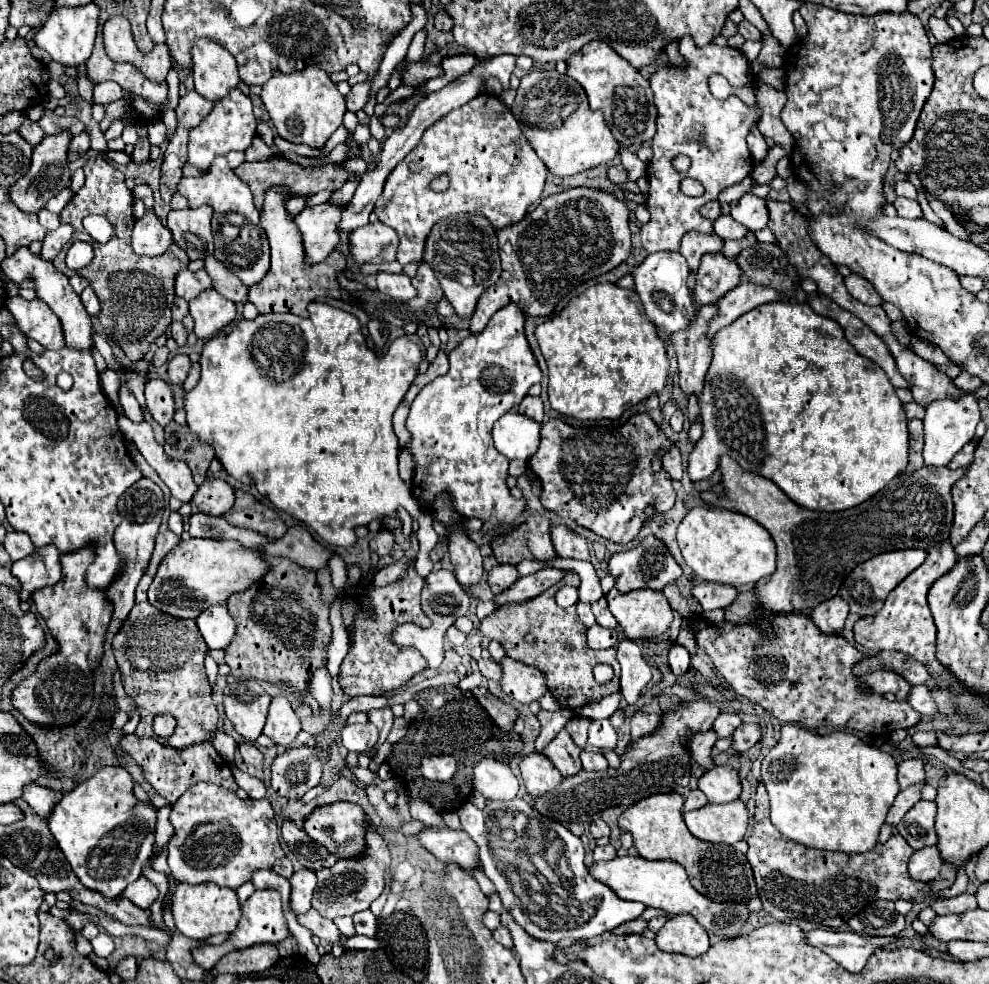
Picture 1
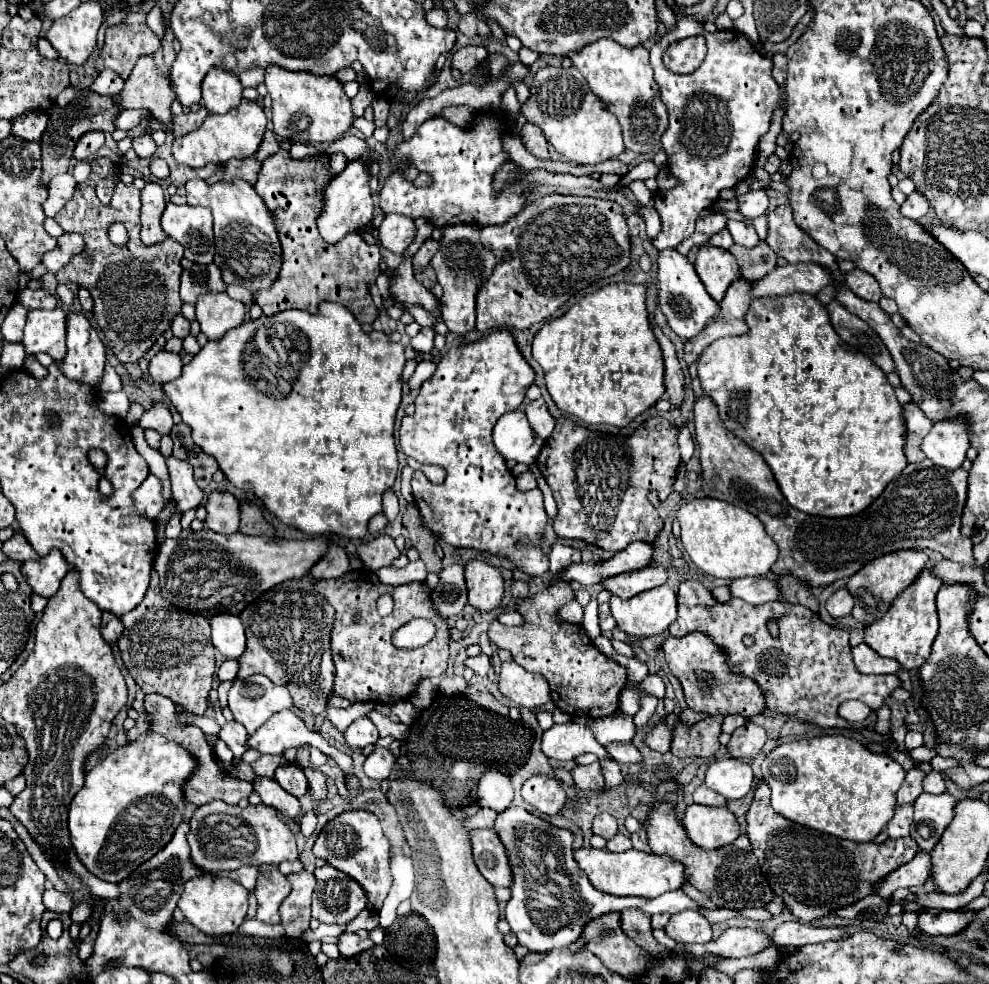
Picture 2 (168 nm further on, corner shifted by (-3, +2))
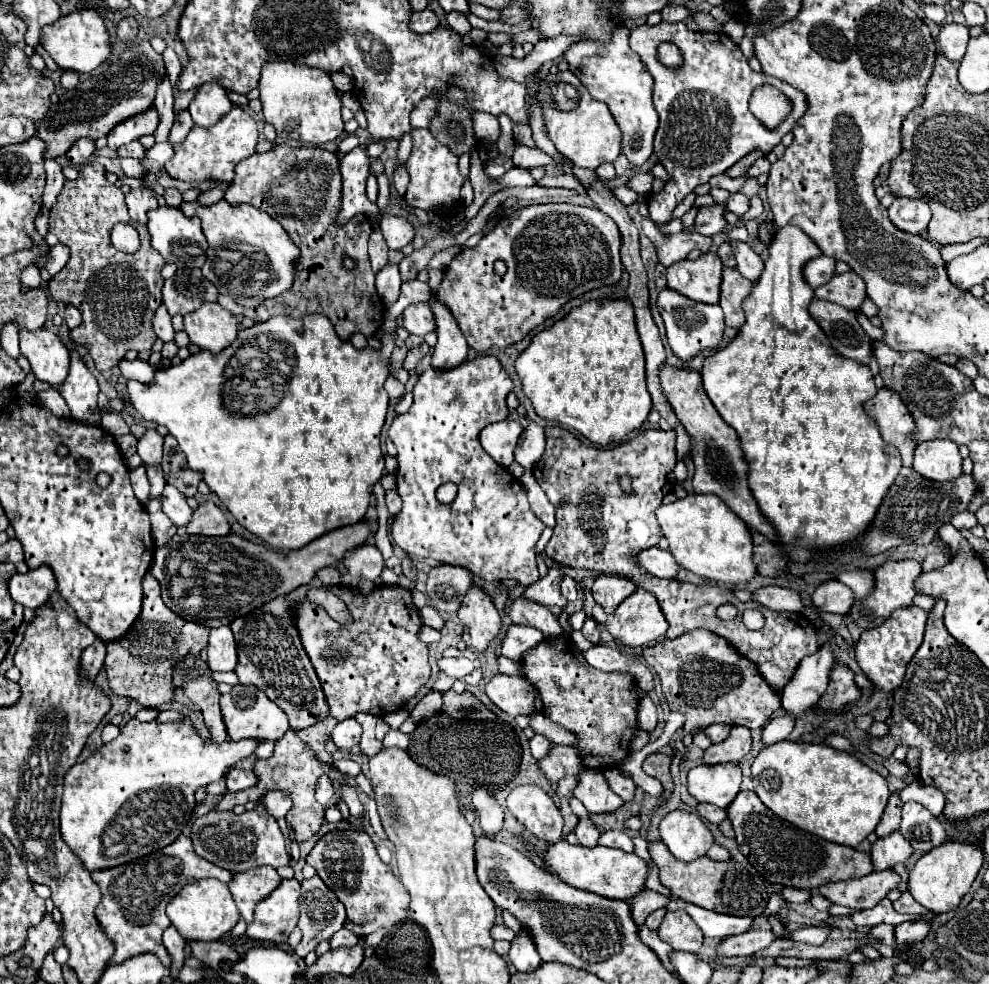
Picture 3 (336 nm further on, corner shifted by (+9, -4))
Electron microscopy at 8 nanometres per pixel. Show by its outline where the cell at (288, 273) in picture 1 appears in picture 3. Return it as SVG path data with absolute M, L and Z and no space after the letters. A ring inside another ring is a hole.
M273 146L265 154L253 154L251 158L239 162L235 168L235 178L225 192L225 200L231 204L253 204L255 208L267 212L269 216L277 216L279 224L285 228L289 238L299 246L301 254L295 258L295 282L291 290L265 300L255 308L261 322L271 316L283 314L291 318L303 318L307 314L319 312L331 318L339 338L349 340L353 332L361 332L365 336L373 336L383 324L383 304L375 290L375 274L371 270L371 262L367 256L367 238L371 232L371 222L365 214L357 214L345 226L333 226L335 214L339 210L339 194L341 194L341 174L339 174L339 158L333 152L323 148L307 146L307 148L291 148L291 146ZM351 258L355 262L353 270L347 270L343 260Z

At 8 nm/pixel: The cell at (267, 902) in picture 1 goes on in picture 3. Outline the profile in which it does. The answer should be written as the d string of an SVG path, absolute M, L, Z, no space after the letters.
M261 866L261 868L235 874L233 882L229 884L229 890L233 894L241 918L247 924L253 922L255 906L263 898L267 898L279 884L281 884L281 876L271 866Z

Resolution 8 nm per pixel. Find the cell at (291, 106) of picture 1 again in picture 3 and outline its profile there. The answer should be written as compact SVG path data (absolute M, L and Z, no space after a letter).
M271 62L263 66L257 88L261 92L259 100L263 104L263 118L267 124L275 126L281 140L323 146L343 134L339 94L323 70L293 62Z

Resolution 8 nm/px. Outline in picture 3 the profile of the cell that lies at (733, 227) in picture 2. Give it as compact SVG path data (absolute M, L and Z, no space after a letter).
M729 240L729 242L731 242L731 250L735 250L737 270L747 280L755 282L761 276L761 272L763 272L763 262L761 262L759 254L755 254L747 242L737 242L737 240Z

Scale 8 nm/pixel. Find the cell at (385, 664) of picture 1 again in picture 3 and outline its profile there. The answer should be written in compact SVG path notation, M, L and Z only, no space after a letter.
M313 578L309 584L299 586L297 590L287 596L289 600L297 602L297 628L303 640L303 646L315 666L315 672L321 680L321 686L325 690L327 704L331 708L331 716L337 720L353 718L359 712L367 712L373 716L385 716L389 712L395 712L407 704L409 698L417 694L417 690L429 680L431 666L429 666L429 648L419 640L419 610L415 608L411 600L411 592L401 586L377 586L371 594L361 594L351 586L327 586L333 594L337 594L353 614L353 624L339 626L321 606L311 604L305 594L311 586L323 586L317 578Z

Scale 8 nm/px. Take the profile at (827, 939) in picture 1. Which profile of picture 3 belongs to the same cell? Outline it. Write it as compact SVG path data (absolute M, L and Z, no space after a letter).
M749 930L747 934L739 934L723 940L717 948L717 956L751 956L767 948L777 938L779 936L773 930Z

